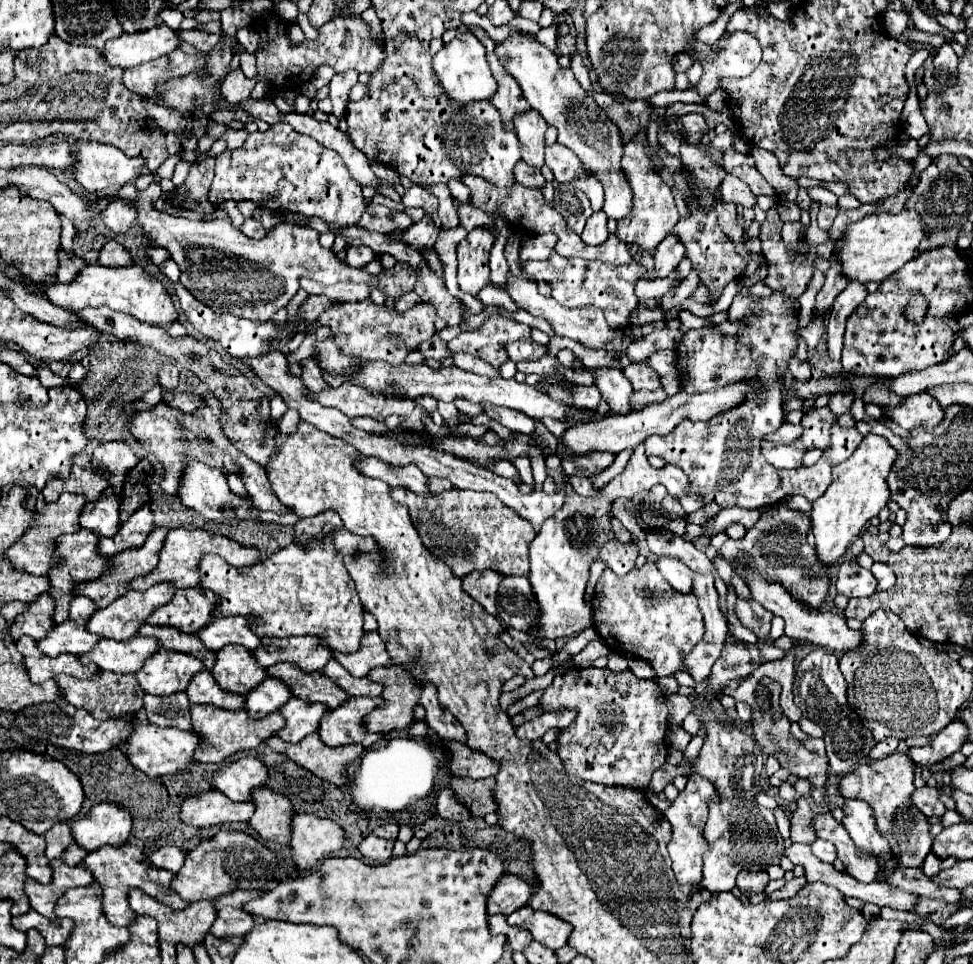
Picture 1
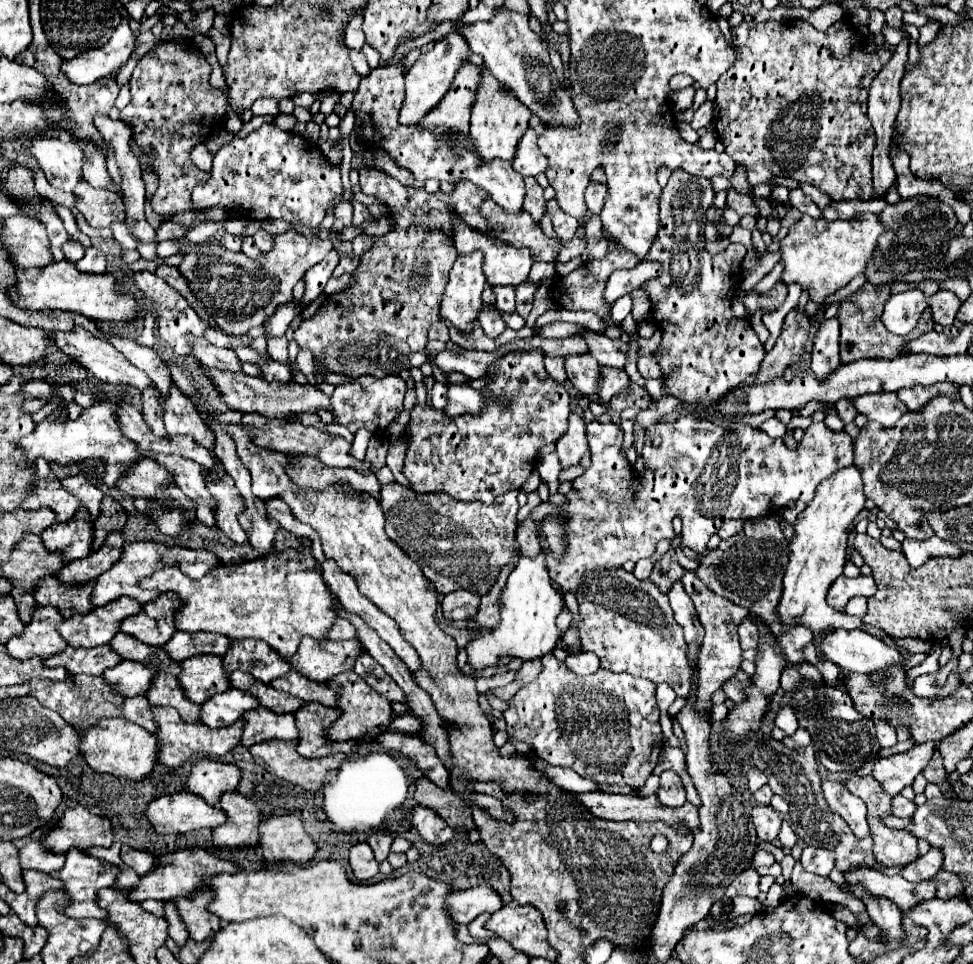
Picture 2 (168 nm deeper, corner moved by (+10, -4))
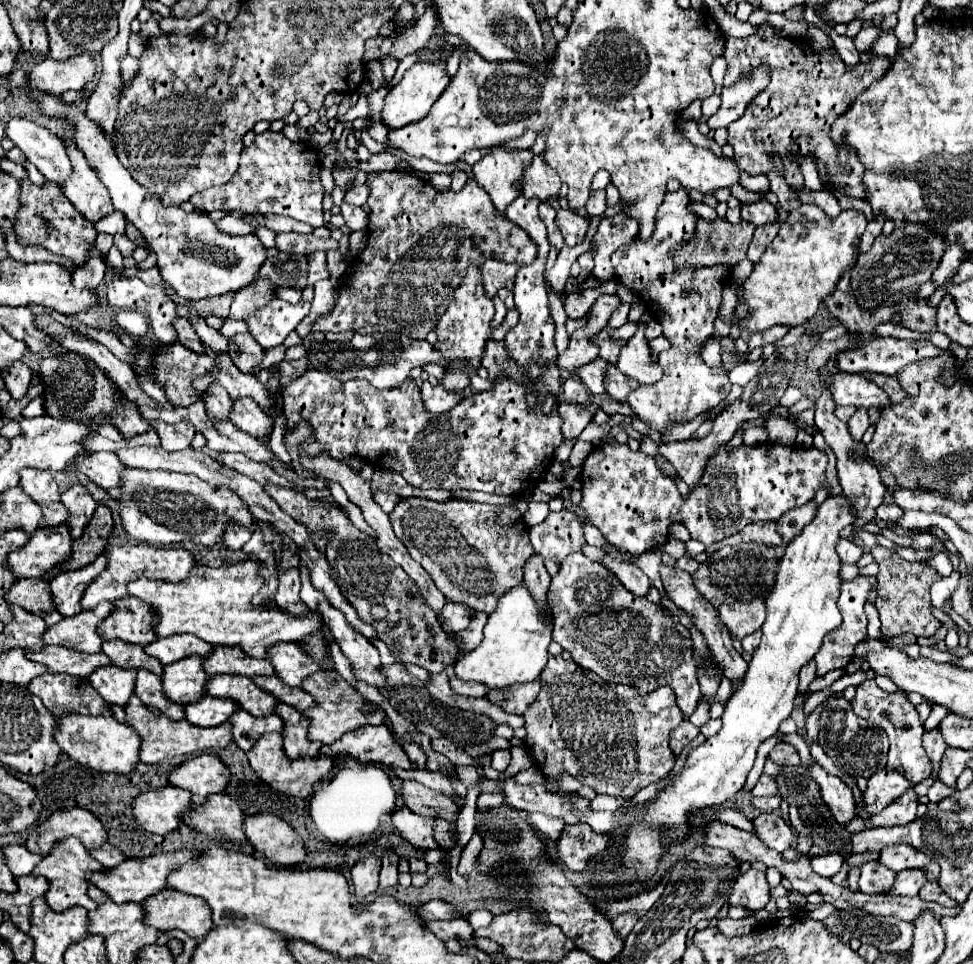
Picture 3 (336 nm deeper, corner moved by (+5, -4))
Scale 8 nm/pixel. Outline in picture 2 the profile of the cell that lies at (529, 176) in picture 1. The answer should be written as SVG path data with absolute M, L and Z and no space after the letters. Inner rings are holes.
M524 178L526 184L526 196L524 196L524 208L532 214L536 222L540 222L544 210L546 210L546 200L542 196L542 188L536 182L536 178Z

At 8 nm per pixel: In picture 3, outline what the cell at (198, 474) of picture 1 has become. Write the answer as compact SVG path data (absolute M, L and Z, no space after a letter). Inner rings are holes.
M93 452L89 456L81 456L73 468L65 468L67 472L81 472L91 478L101 488L115 488L121 484L121 470L125 466L119 462L113 452Z

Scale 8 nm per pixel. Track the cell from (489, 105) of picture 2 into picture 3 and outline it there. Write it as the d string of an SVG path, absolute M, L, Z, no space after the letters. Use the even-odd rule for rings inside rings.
M497 146L491 148L489 156L481 158L473 166L473 176L477 184L491 196L501 216L505 216L507 206L517 196L521 196L519 180L523 178L529 160L533 160L533 154L529 150L507 152L503 146Z

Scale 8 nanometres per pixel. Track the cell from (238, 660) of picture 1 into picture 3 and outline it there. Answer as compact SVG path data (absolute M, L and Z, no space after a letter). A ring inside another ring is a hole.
M187 656L185 660L163 666L163 692L175 704L191 704L203 698L203 688L209 676L203 670L201 656Z

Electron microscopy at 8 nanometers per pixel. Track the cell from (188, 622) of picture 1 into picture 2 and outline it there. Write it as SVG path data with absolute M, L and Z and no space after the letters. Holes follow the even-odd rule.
M164 592L156 602L144 604L140 614L122 620L120 630L144 644L164 646L176 632L176 628L172 628L172 612L176 612L176 608L180 608L180 596Z

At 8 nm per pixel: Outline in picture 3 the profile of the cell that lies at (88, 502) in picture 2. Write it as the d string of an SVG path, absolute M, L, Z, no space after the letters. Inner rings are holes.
M83 486L69 488L65 494L61 494L61 502L65 504L65 508L69 512L69 518L67 518L69 532L73 532L73 540L77 540L77 538L81 538L85 526L89 524L93 512L97 508L97 502L91 498L89 492L85 492Z

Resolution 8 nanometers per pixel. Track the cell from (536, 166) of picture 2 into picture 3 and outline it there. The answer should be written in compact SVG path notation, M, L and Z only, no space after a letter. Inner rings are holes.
M535 156L529 168L525 170L525 184L523 184L523 196L527 200L537 198L539 202L549 204L553 198L559 196L561 180L553 168L549 168L541 156Z

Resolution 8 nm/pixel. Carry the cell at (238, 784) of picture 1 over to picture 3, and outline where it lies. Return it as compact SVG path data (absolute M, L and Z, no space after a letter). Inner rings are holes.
M211 754L185 760L183 764L173 766L169 770L169 784L189 790L195 806L203 804L209 794L223 792L227 782L229 782L227 766L217 756Z

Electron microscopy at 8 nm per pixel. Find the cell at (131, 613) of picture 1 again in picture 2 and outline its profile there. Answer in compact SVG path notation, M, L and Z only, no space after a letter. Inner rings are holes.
M122 596L120 600L94 608L84 616L70 616L60 624L60 634L72 648L102 646L116 636L120 630L120 620L134 616L140 612L140 608L142 604L136 604L136 600Z

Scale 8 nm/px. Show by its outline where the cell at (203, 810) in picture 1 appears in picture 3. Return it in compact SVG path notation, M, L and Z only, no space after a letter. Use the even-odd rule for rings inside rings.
M177 786L141 792L133 798L135 820L151 834L167 834L181 822L181 812L191 808L191 796Z

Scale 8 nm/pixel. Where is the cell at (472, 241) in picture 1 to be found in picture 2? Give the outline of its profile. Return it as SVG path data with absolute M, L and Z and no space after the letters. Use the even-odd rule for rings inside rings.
M480 252L460 254L450 270L444 290L440 316L450 320L460 332L470 334L482 306L482 290L486 288L486 276L482 272L484 256Z

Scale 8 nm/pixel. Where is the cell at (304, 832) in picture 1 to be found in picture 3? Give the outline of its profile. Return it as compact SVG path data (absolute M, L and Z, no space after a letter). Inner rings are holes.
M253 814L247 816L243 822L243 832L249 840L249 844L255 848L255 852L263 854L267 858L269 864L277 866L277 868L285 868L285 866L297 866L305 860L305 848L303 842L299 840L297 832L279 816L273 814Z

